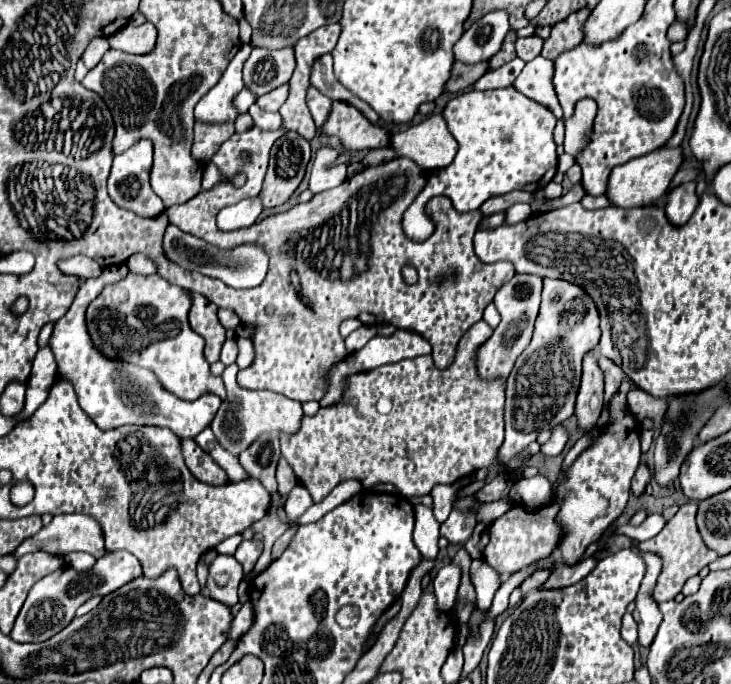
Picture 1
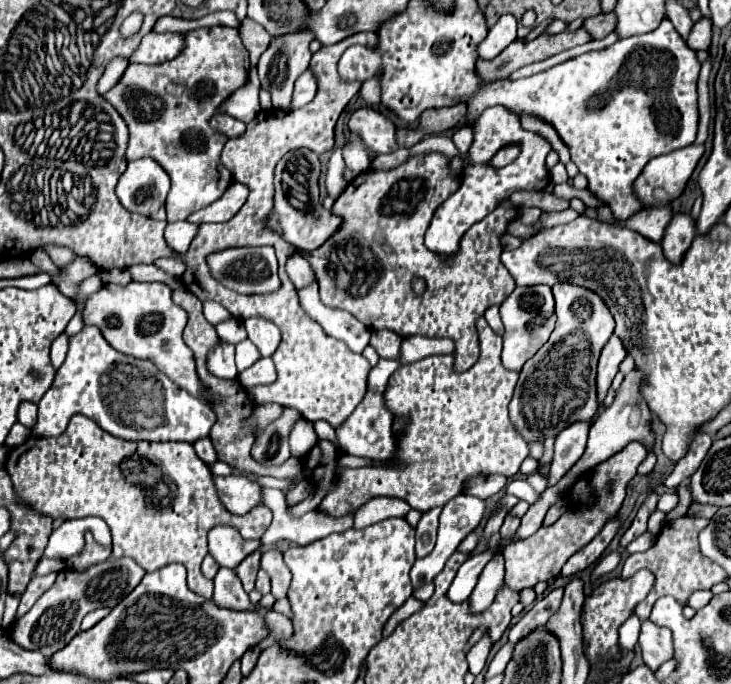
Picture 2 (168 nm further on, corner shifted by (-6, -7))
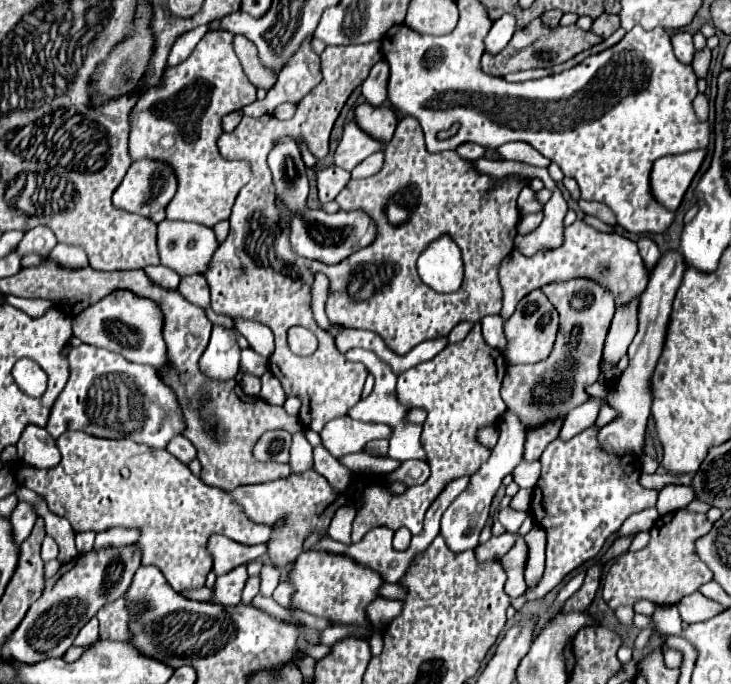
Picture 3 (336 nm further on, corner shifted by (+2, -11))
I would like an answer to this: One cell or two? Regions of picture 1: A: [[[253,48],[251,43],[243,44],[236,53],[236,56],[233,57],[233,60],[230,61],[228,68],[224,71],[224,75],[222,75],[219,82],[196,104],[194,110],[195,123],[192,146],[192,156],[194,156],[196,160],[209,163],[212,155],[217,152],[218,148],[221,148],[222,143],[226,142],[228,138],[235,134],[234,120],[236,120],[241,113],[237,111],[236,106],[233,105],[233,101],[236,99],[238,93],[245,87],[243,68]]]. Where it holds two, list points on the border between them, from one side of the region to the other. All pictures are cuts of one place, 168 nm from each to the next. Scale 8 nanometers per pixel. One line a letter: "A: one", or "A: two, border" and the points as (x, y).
A: two, border (195, 121), (199, 120), (208, 123), (233, 122)

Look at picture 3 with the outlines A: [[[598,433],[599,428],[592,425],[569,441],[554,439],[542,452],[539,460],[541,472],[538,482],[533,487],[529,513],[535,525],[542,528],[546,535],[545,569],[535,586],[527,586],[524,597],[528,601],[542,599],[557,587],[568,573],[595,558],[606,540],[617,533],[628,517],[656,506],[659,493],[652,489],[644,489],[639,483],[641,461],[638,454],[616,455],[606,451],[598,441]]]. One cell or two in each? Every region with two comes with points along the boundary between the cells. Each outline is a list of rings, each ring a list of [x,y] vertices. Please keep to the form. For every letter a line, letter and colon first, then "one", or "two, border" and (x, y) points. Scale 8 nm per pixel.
A: one

